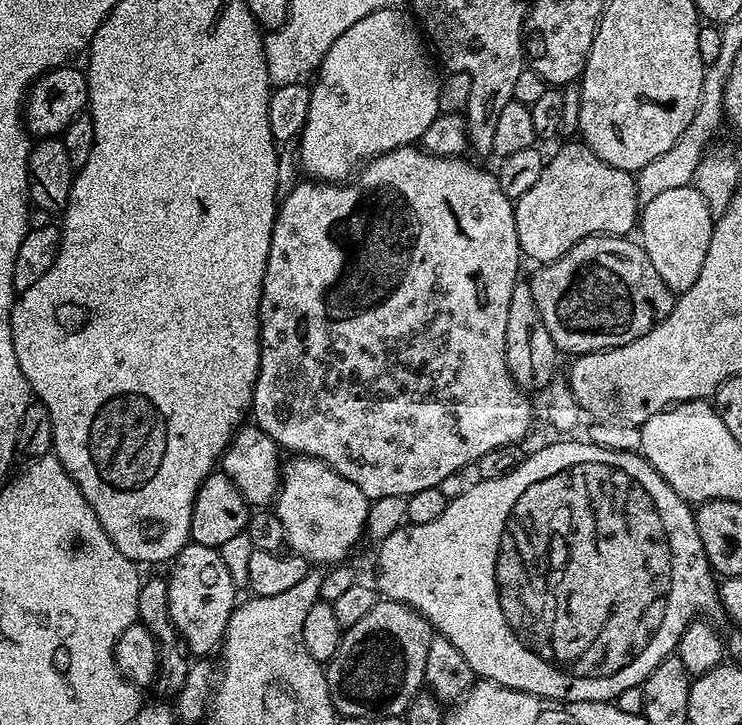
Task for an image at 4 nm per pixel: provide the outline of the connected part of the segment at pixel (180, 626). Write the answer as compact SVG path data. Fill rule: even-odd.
M191 542L171 561L168 581L168 605L170 618L188 644L193 657L208 658L212 651L221 647L224 631L230 620L230 614L238 603L238 587L230 576L225 562L220 557L219 548L202 546Z

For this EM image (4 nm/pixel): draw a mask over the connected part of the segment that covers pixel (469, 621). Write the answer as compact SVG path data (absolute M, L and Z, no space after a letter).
M560 438L557 444L546 445L533 456L532 453L525 455L524 461L502 478L480 480L461 496L453 495L446 510L434 522L408 524L394 530L394 534L379 541L380 573L374 584L383 599L406 604L428 619L439 635L462 650L462 658L470 662L473 673L485 681L546 700L612 702L617 692L641 687L644 679L675 653L688 623L717 607L718 580L708 564L706 550L702 550L693 505L672 489L670 482L654 470L645 456L636 450L623 452L620 448L603 448L600 444L583 444L572 439L576 438Z

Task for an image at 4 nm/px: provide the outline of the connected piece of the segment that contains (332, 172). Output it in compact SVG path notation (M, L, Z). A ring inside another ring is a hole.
M398 8L374 10L366 14L366 18L358 18L324 55L314 76L316 84L311 85L310 114L306 114L306 126L298 137L300 164L308 175L305 177L316 182L347 181L372 157L415 145L426 134L430 122L441 115L438 106L440 80L424 53L421 29L407 11L399 12Z

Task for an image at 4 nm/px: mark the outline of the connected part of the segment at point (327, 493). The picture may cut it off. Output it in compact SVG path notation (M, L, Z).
M299 454L291 459L283 465L274 501L275 514L282 518L282 530L286 530L287 547L295 555L324 564L320 566L335 565L365 535L370 501L354 482L342 478L329 464Z

